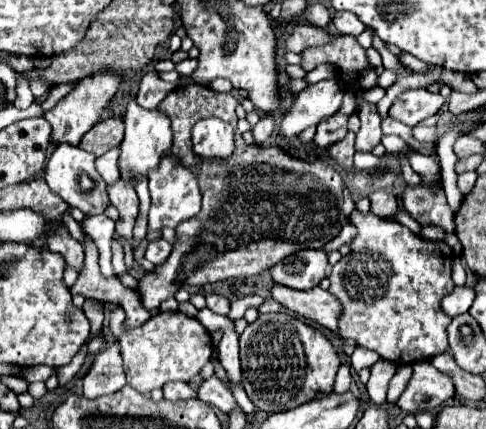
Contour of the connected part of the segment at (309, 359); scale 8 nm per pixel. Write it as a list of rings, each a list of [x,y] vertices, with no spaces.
[[[277,312],[277,314],[261,314],[253,322],[247,324],[245,332],[241,334],[239,340],[241,346],[241,370],[243,370],[243,388],[247,392],[247,396],[251,398],[251,402],[255,404],[257,410],[263,412],[279,412],[279,410],[291,410],[297,408],[309,400],[313,400],[317,390],[323,392],[331,392],[333,382],[335,382],[335,374],[337,368],[341,364],[339,354],[335,352],[333,344],[325,338],[325,334],[309,324],[305,324],[303,320],[299,320],[297,316],[289,314],[289,312]]]

